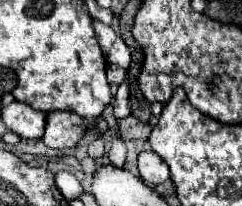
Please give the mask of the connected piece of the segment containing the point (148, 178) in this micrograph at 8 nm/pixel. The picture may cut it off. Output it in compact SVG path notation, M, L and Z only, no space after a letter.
M140 152L140 156L138 156L138 170L140 170L140 178L148 186L162 184L162 182L166 182L170 178L168 164L156 152Z

